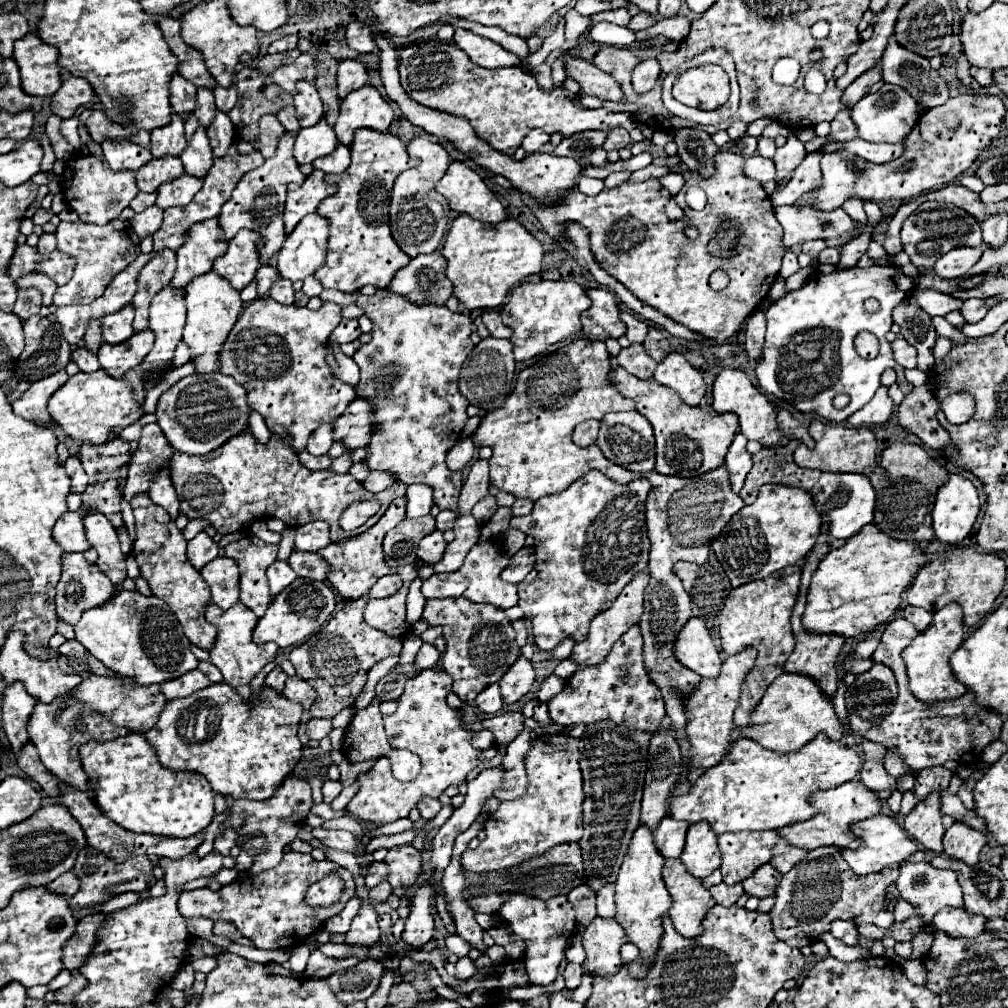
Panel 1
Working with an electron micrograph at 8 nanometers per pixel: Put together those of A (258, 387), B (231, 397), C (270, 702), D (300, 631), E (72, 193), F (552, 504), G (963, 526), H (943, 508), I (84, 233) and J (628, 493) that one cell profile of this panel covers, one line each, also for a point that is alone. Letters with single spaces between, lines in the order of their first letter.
A
B
C
D
E
F J
G H
I

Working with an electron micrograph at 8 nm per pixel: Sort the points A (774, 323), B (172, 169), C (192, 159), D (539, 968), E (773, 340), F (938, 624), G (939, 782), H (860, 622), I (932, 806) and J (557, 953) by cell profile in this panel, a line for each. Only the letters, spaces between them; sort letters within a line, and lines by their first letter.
A E
B
C
D J
F
G
H
I

